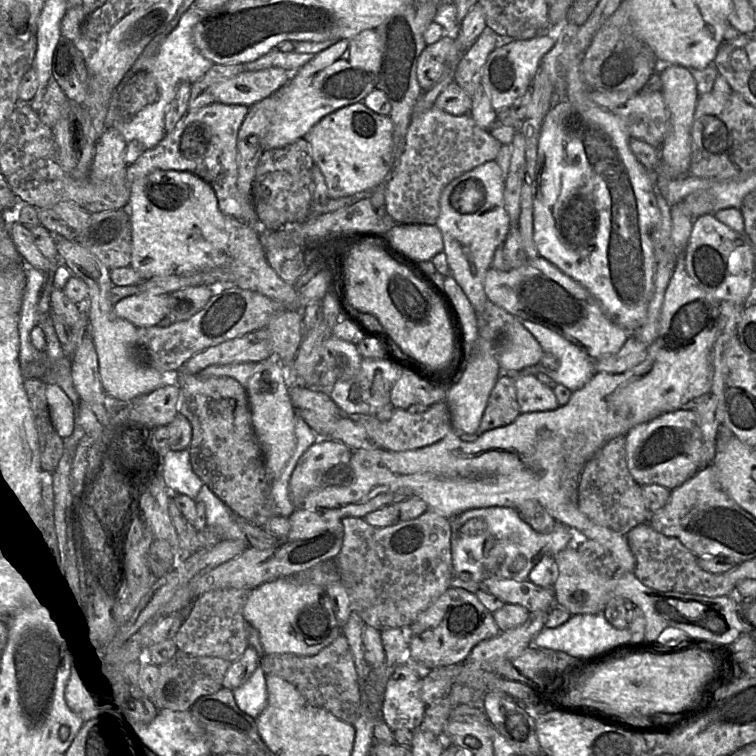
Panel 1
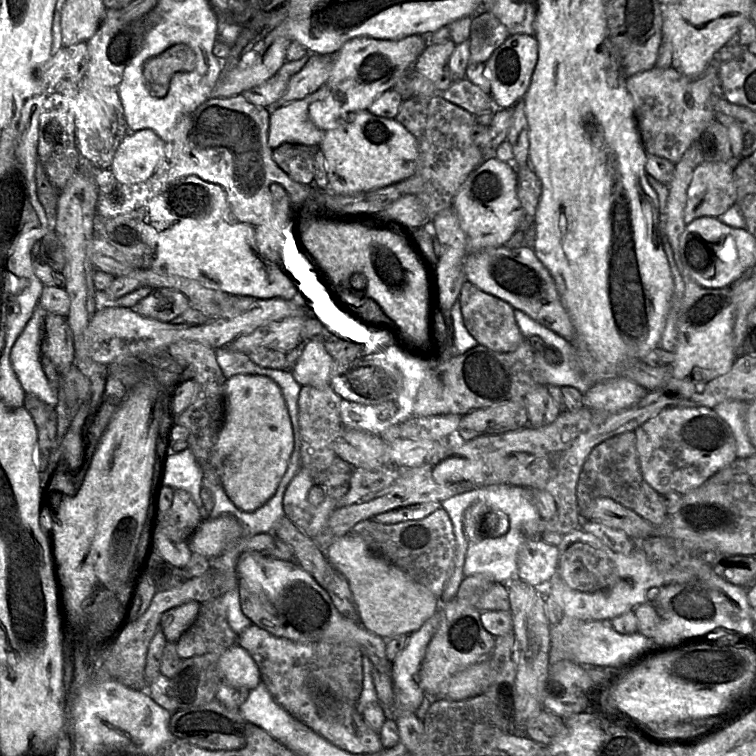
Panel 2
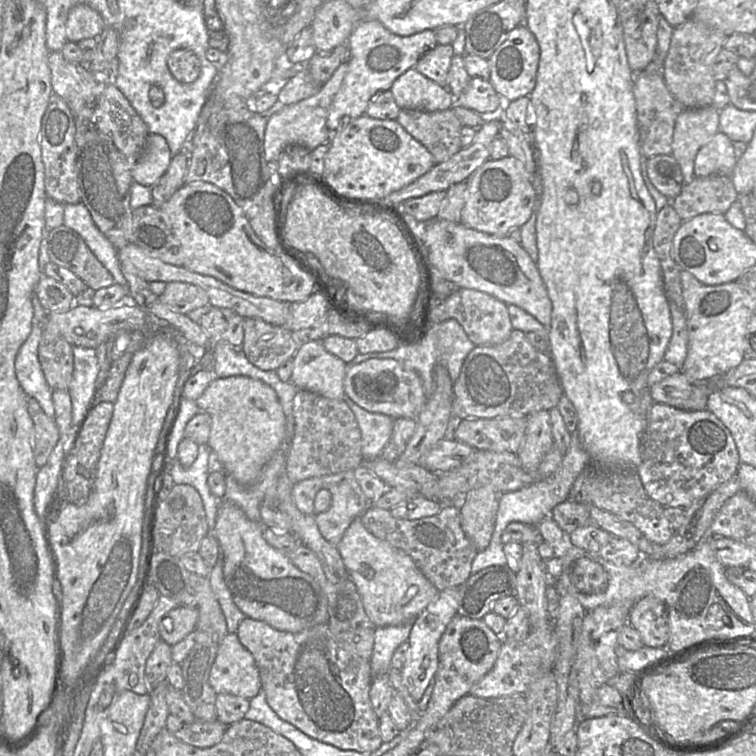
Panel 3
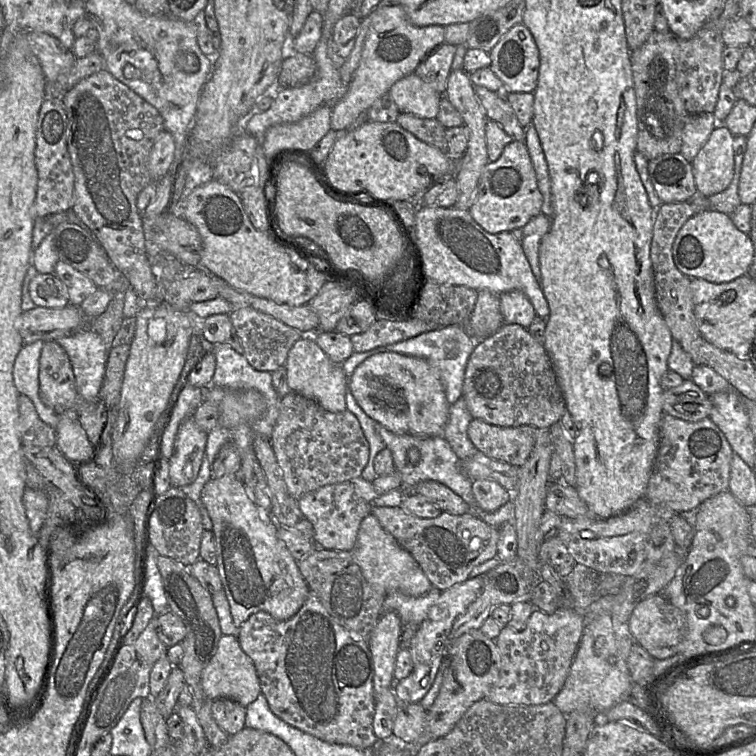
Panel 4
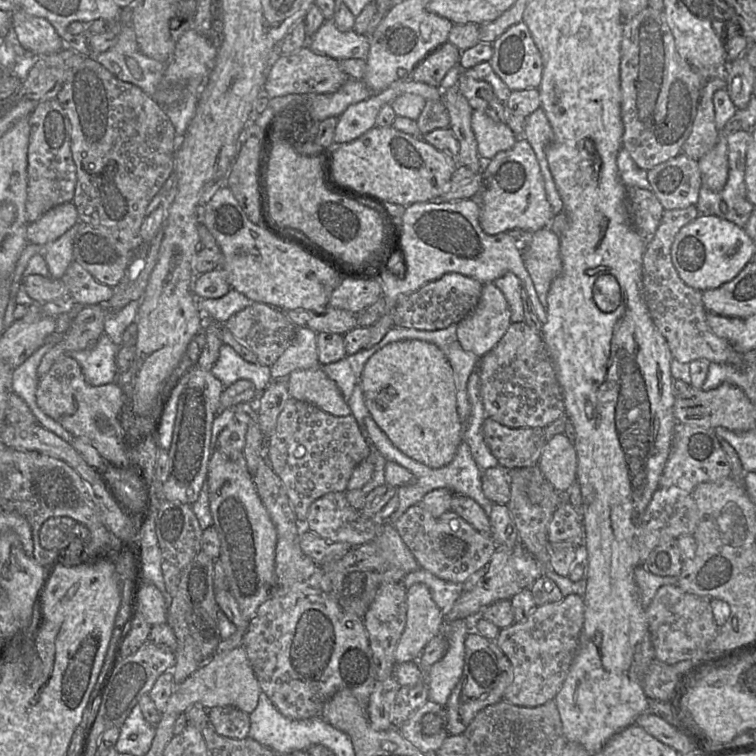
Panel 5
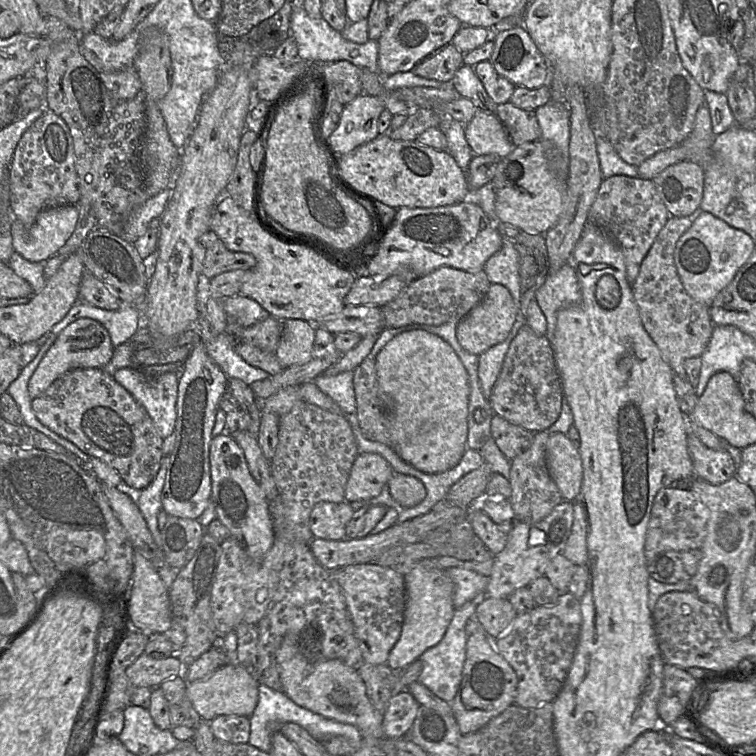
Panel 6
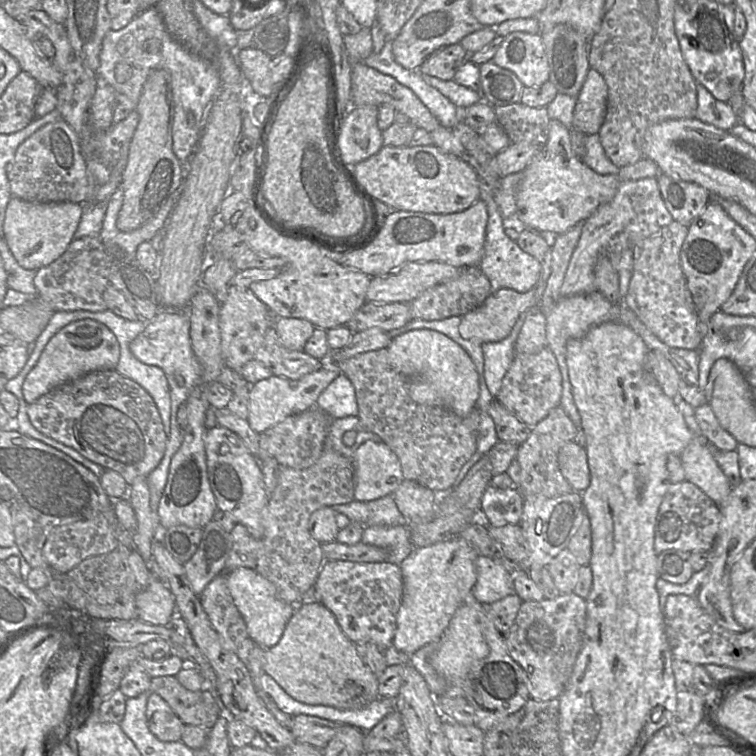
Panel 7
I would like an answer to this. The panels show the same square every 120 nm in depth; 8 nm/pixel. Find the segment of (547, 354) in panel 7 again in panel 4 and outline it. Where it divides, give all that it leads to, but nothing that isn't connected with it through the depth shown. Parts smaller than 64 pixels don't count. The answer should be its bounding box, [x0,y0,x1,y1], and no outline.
[462,323,566,429]

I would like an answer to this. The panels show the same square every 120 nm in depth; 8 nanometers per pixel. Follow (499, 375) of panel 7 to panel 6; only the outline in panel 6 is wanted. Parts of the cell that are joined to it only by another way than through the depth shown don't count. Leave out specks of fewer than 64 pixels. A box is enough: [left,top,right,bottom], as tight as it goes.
[478,337,515,399]

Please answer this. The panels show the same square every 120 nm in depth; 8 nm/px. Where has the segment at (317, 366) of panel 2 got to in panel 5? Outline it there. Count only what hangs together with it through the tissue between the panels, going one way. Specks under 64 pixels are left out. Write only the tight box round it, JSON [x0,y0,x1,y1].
[288,368,351,416]

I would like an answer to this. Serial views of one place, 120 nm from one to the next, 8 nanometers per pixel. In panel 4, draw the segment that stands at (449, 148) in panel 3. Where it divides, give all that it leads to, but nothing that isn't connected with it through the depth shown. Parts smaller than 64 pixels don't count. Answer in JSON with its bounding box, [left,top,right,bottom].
[395,113,447,154]

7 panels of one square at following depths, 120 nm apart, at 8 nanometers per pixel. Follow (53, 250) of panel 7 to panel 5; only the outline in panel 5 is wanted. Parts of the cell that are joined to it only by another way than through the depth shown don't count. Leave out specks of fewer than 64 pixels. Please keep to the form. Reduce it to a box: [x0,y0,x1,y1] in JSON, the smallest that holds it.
[27,202,78,246]

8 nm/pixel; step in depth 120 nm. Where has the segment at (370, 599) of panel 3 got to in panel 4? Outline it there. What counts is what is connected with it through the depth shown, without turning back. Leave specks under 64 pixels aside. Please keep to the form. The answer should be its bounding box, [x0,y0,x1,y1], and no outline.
[351,514,433,597]

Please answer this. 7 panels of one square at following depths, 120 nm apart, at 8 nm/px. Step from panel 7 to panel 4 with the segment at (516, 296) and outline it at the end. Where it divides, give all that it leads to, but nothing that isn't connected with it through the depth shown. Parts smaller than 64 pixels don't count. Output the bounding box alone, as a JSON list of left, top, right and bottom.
[468,289,504,342]

